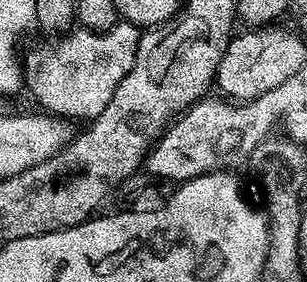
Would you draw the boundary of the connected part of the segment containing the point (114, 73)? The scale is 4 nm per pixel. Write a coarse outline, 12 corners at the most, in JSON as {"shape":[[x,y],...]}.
{"shape":[[80,26],[23,56],[42,109],[96,118],[142,29]]}

